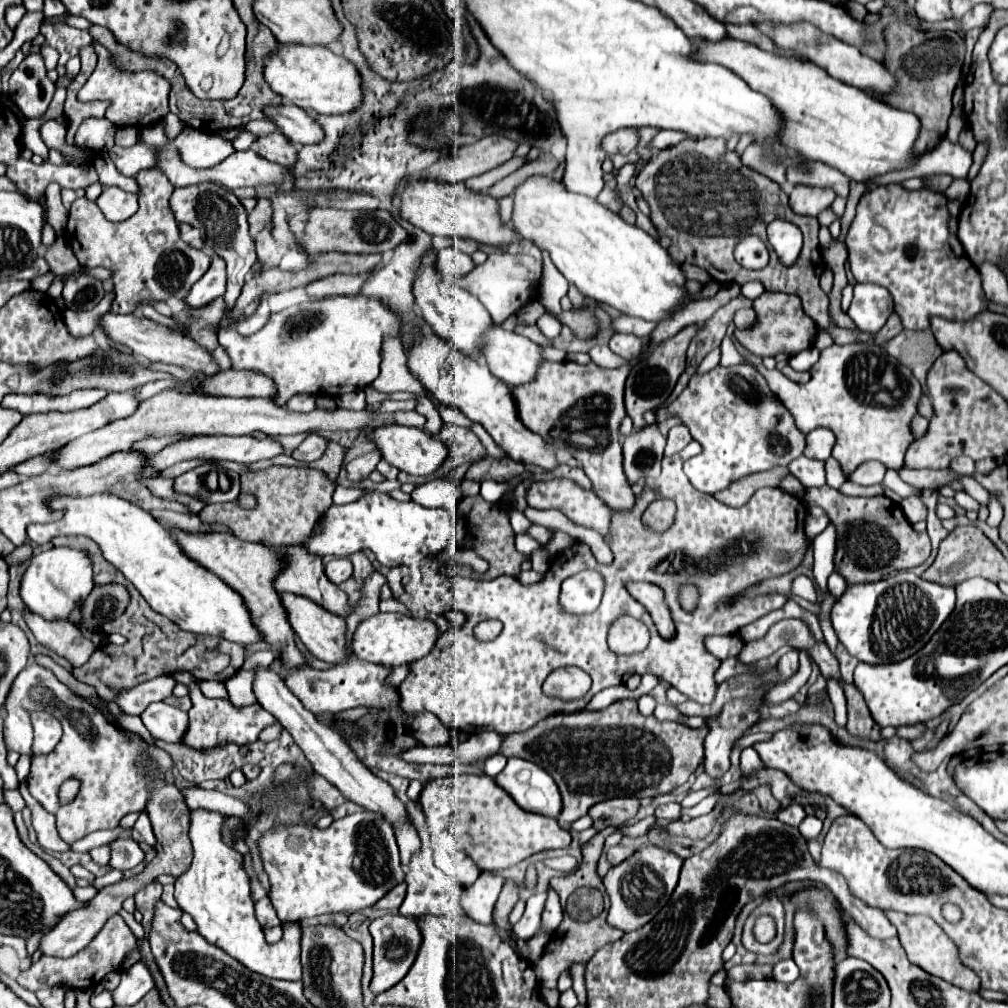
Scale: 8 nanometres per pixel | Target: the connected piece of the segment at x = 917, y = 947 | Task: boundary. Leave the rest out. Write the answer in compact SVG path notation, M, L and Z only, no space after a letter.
M884 911L884 915L898 929L900 943L906 949L910 963L914 963L920 969L924 969L926 973L936 975L936 977L940 977L940 979L956 985L956 987L962 987L966 991L978 991L980 989L978 975L960 963L958 951L956 951L952 939L948 939L948 935L940 929L938 923L934 923L926 915L906 915L906 913L898 913L898 911Z

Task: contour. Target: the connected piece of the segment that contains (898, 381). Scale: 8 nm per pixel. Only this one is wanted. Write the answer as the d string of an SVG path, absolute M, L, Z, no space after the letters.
M854 343L854 345L832 345L820 353L818 363L812 367L812 379L804 385L792 383L778 369L768 371L764 365L752 365L760 375L768 381L770 391L778 397L784 407L794 415L798 431L804 435L816 427L826 427L836 435L836 445L832 449L832 457L840 463L844 475L848 477L858 465L864 461L880 461L887 469L899 470L904 465L904 453L914 441L910 423L918 413L918 401L922 397L922 385L914 379L908 367L902 367L898 359L880 351L876 343Z

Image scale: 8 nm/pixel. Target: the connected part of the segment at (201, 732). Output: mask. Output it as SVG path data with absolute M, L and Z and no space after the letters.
M172 671L170 675L176 681L186 683L186 687L190 691L188 695L192 697L192 709L188 711L190 725L188 725L188 731L184 735L184 745L188 745L192 749L208 749L208 747L216 747L216 745L224 745L224 743L236 743L236 745L254 743L262 729L276 723L276 719L266 709L262 709L260 703L236 709L236 707L230 705L228 699L208 699L208 697L204 697L200 687L198 687L198 679L194 679L194 675L190 675L188 671Z

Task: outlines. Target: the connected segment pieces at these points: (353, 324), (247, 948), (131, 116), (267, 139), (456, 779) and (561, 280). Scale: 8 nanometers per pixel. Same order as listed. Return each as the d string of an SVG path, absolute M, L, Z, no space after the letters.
M328 297L320 301L302 303L292 309L284 309L280 313L272 313L268 323L254 335L242 337L236 329L218 331L218 341L228 349L232 357L232 367L236 369L256 369L264 371L276 381L278 397L274 403L286 405L286 401L296 393L326 393L340 397L350 391L360 391L368 387L380 373L380 347L384 335L398 335L400 321L398 317L386 309L376 299L366 297Z
M196 809L192 811L190 823L190 839L194 845L194 859L186 873L182 873L176 881L176 901L182 911L190 913L194 923L198 925L198 933L206 937L208 943L226 951L232 959L238 959L250 971L270 977L270 979L286 979L300 981L302 965L300 965L300 937L302 927L299 923L283 926L283 938L278 943L268 945L264 933L254 917L254 903L250 899L250 881L242 869L240 855L232 855L232 847L222 845L220 829L224 817L214 811Z
M92 43L98 53L98 65L86 85L80 89L78 99L80 101L110 101L110 107L106 109L106 119L116 127L148 127L152 123L162 121L168 115L168 93L170 83L162 75L154 75L154 71L140 71L140 73L126 73L110 65L110 53L98 45Z
M274 131L270 135L262 135L256 141L256 153L262 155L266 161L278 163L282 167L288 167L296 159L296 149L288 143L286 137L280 135L280 131Z
M458 773L432 779L420 793L420 805L426 823L456 833L458 847L472 857L480 869L506 869L538 851L566 847L572 841L570 833L562 829L556 819L522 811L488 775Z
M542 252L542 285L539 289L538 301L552 313L558 315L562 312L560 300L568 292L569 283L554 267L548 252Z

